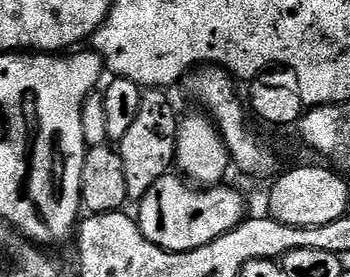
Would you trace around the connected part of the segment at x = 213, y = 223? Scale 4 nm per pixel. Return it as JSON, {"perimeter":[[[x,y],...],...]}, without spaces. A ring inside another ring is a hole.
{"perimeter":[[[170,172],[162,180],[158,180],[158,184],[154,184],[154,188],[150,188],[150,192],[146,192],[146,196],[138,203],[140,231],[155,246],[174,252],[186,252],[194,248],[202,248],[202,244],[210,244],[214,240],[218,240],[218,236],[233,230],[246,217],[243,196],[236,190],[227,190],[226,187],[227,185],[221,184],[211,188],[193,188],[186,184],[183,177]]]}

